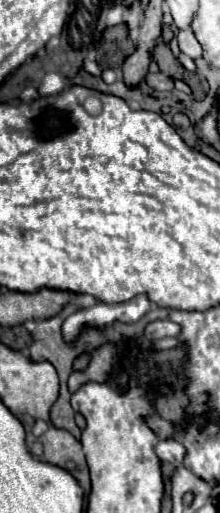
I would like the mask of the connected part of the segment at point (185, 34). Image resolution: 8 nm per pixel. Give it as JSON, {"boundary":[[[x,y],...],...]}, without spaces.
{"boundary":[[[181,29],[177,39],[179,39],[179,49],[185,55],[189,55],[191,59],[201,57],[201,45],[199,45],[199,41],[195,41],[195,35],[191,33],[191,29]]]}

